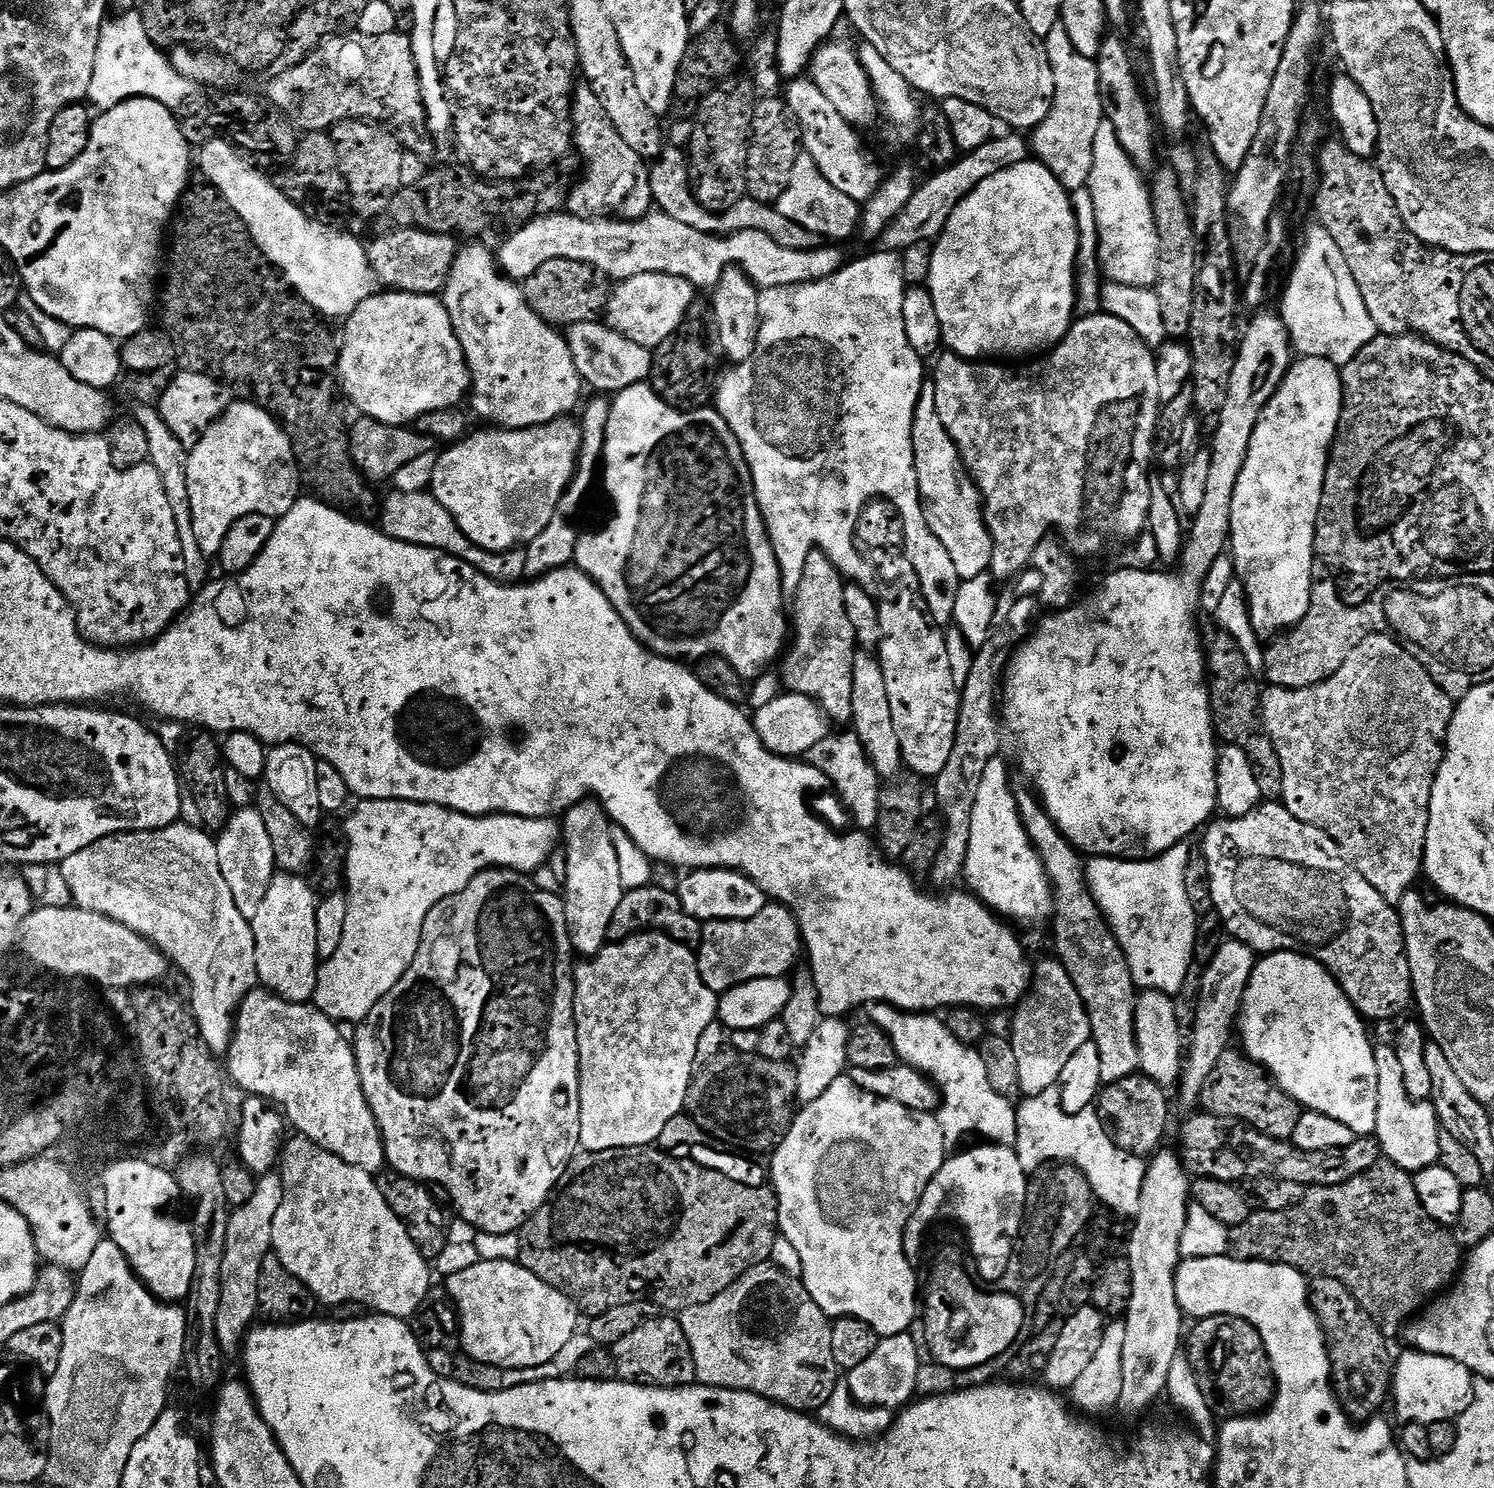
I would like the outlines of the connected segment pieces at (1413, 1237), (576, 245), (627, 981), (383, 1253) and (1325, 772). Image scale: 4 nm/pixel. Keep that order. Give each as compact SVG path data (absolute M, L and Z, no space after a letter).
M1387 1158L1381 1159L1362 1176L1354 1177L1350 1183L1327 1189L1326 1194L1305 1191L1304 1199L1292 1208L1281 1212L1256 1210L1253 1216L1251 1213L1231 1229L1230 1252L1237 1260L1285 1264L1309 1278L1325 1276L1342 1282L1358 1306L1370 1314L1382 1334L1389 1338L1395 1338L1400 1331L1401 1335L1409 1321L1457 1279L1462 1268L1462 1249L1456 1243L1455 1235L1445 1225L1431 1220L1418 1198L1415 1179Z
M561 210L553 212L550 216L538 216L527 224L519 225L513 232L516 233L501 246L500 252L498 248L498 267L509 280L517 282L528 280L530 274L538 270L538 266L558 258L591 264L597 272L616 282L627 280L629 276L637 276L643 272L665 272L671 276L686 278L700 290L715 289L724 272L733 266L744 272L757 289L763 290L785 288L795 284L812 284L816 280L833 276L846 264L844 252L840 249L843 247L840 246L824 246L828 248L812 248L809 252L799 252L799 247L787 248L762 232L750 231L734 233L731 236L712 236L710 233L699 233L690 226L682 225L681 222L675 221L673 217L668 217L666 213L659 210L638 220L622 220L622 222L574 217L567 211Z
M639 932L636 936L628 936L624 940L617 940L605 944L604 949L597 956L585 959L583 962L577 963L574 968L574 979L576 981L576 1033L578 1034L578 1054L580 1055L580 1148L588 1152L604 1152L600 1154L615 1154L621 1148L645 1148L648 1144L655 1144L656 1139L666 1130L666 1126L685 1111L684 1103L689 1103L690 1089L693 1087L692 1071L698 1068L696 1055L698 1054L698 1038L702 1038L706 1026L714 1023L718 1016L718 996L717 993L711 992L702 982L700 977L700 965L698 956L695 951L687 944L680 944L671 936L666 936L662 932Z
M295 1138L296 1140L289 1139L287 1143L285 1143L282 1149L282 1159L278 1164L278 1174L282 1178L282 1190L284 1193L282 1194L282 1206L278 1206L278 1214L274 1217L274 1238L272 1239L272 1252L276 1257L280 1259L280 1264L283 1266L284 1271L288 1273L289 1276L292 1277L293 1281L297 1285L303 1286L306 1289L308 1287L308 1292L313 1296L316 1300L321 1300L324 1304L361 1304L362 1307L368 1308L364 1310L371 1310L373 1313L379 1314L381 1316L393 1316L398 1320L408 1320L409 1318L415 1317L416 1311L418 1311L421 1306L423 1306L424 1301L429 1299L430 1292L428 1292L428 1287L432 1284L432 1276L428 1273L428 1268L430 1270L429 1261L425 1260L424 1255L420 1253L419 1250L414 1246L414 1242L410 1238L410 1234L408 1233L408 1227L396 1217L394 1214L394 1210L388 1203L386 1202L386 1198L384 1197L384 1193L382 1191L381 1185L376 1185L373 1178L373 1175L368 1172L364 1172L360 1168L355 1168L354 1166L350 1166L346 1161L338 1158L333 1155L332 1152L327 1152L324 1148L319 1148L316 1144L313 1144L310 1140L305 1140L303 1138Z
M1370 634L1358 646L1350 650L1346 662L1329 680L1315 684L1309 688L1273 688L1263 689L1260 698L1260 716L1262 717L1262 732L1270 745L1274 756L1280 759L1280 772L1284 775L1284 797L1282 803L1289 814L1298 818L1303 824L1321 828L1325 837L1337 849L1345 852L1343 855L1350 861L1351 867L1378 890L1378 894L1389 906L1399 905L1400 900L1413 887L1416 879L1421 879L1424 867L1424 847L1426 846L1426 830L1430 814L1430 794L1434 790L1436 775L1444 760L1444 746L1448 743L1448 727L1454 711L1453 697L1441 690L1432 680L1431 674L1414 657L1404 649L1399 640L1388 634Z

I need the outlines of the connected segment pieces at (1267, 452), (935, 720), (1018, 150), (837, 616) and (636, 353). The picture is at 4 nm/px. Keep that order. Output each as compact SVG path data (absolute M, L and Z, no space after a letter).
M1305 356L1289 367L1279 390L1260 415L1254 438L1250 438L1246 466L1242 466L1238 486L1234 486L1234 502L1230 510L1230 557L1235 565L1235 575L1244 584L1252 632L1280 634L1295 628L1307 614L1314 579L1312 563L1315 565L1318 560L1316 523L1324 493L1328 453L1332 451L1343 409L1344 377L1341 369L1329 360Z
M900 602L892 604L880 604L878 608L880 619L880 643L878 645L878 659L882 666L882 678L886 678L886 694L890 698L890 718L894 718L894 734L898 734L898 746L904 759L903 767L912 772L917 772L920 776L935 778L942 774L946 767L946 762L950 758L950 750L954 750L954 738L956 737L956 723L960 713L960 688L958 687L958 676L952 669L952 656L948 653L948 644L944 641L944 636L939 627L927 615L912 616L912 608L908 604L900 605Z
M1012 134L1016 136L1000 136L997 135L990 142L986 142L986 146L982 146L978 151L971 154L964 154L959 157L956 164L950 165L948 168L937 171L925 185L924 183L917 189L915 196L912 197L911 203L908 204L906 210L902 212L894 220L890 227L880 235L878 244L885 252L895 252L902 254L910 246L918 246L925 242L935 241L942 234L942 230L946 226L946 222L950 222L950 214L954 214L954 210L958 210L958 206L971 192L977 188L982 182L986 182L986 178L990 178L994 174L998 174L1002 170L1006 170L1010 166L1020 164L1022 161L1029 159L1030 144L1027 139L1024 140L1023 135Z
M814 550L808 555L802 582L794 589L796 605L790 608L790 647L783 657L784 684L789 693L813 700L833 725L852 723L852 695L854 694L854 658L858 645L850 614L846 614L844 590L846 581L841 569L835 568L825 552Z
M587 320L567 329L568 349L576 363L581 381L596 394L615 394L635 384L645 383L652 374L653 349L638 346L622 334L609 328L607 323Z

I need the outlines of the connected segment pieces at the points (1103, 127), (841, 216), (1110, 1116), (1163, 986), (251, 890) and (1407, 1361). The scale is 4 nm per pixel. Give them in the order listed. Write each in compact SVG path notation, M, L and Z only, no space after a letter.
M1107 122L1100 124L1094 137L1094 166L1087 187L1094 198L1094 218L1098 222L1100 266L1111 283L1122 288L1148 290L1158 278L1160 243L1152 213L1152 194L1140 176L1143 176L1141 169L1122 150L1114 126Z
M801 154L798 162L794 162L794 174L790 176L790 186L786 188L774 208L786 217L797 229L805 228L816 236L825 236L828 242L844 242L847 236L856 236L858 232L857 201L846 198L842 190L838 190L818 170L818 166L806 154Z
M1143 1074L1127 1076L1101 1091L1098 1111L1105 1129L1119 1148L1135 1156L1148 1158L1163 1145L1160 1143L1168 1128L1168 1096L1164 1092L1167 1092L1165 1085Z
M1182 843L1160 856L1097 856L1087 865L1092 897L1124 951L1124 961L1137 989L1177 994L1188 980L1188 967L1196 952L1198 920L1197 912L1190 906L1190 898L1186 898L1189 851L1189 845Z
M251 806L233 811L228 817L228 825L221 828L218 833L216 853L222 878L226 878L230 894L234 894L234 906L238 906L242 918L251 922L261 909L262 902L266 898L266 890L270 890L272 878L278 872L274 846L270 842L266 822L262 822L259 808Z
M1408 1350L1394 1364L1394 1379L1390 1389L1391 1399L1396 1400L1396 1416L1405 1425L1447 1424L1455 1421L1472 1405L1474 1377L1466 1366L1441 1356L1425 1356L1424 1353Z

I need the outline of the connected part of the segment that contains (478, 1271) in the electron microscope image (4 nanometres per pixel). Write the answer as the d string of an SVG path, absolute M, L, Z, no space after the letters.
M481 1260L462 1273L447 1277L447 1299L458 1313L458 1344L472 1360L489 1364L495 1370L540 1367L559 1357L560 1351L578 1332L578 1309L567 1296L539 1280L519 1262L511 1260Z

